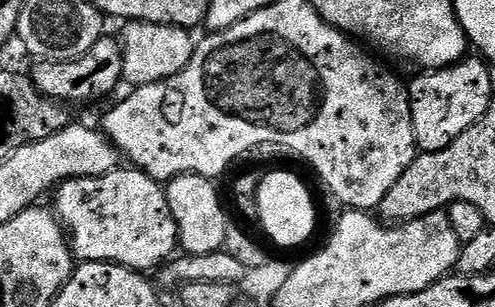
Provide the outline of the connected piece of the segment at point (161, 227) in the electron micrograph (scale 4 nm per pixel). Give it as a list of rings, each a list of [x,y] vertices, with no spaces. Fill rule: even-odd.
[[[120,166],[104,176],[67,180],[54,196],[54,207],[73,237],[76,261],[120,264],[147,274],[150,268],[168,263],[180,247],[179,226],[169,210],[164,185],[134,166]]]

